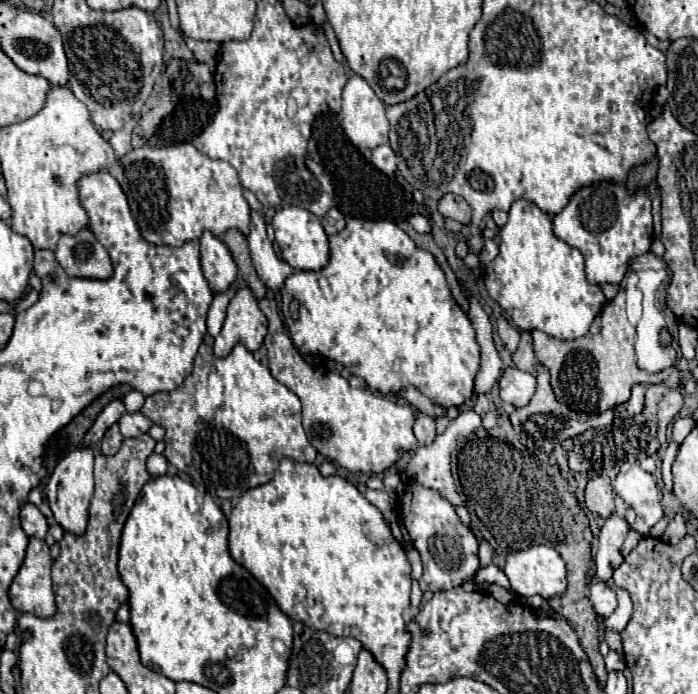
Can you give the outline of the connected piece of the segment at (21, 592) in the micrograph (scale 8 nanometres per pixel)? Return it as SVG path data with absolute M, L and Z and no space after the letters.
M29 538L25 560L9 588L9 600L17 612L31 612L39 618L51 618L55 614L51 564L49 546L43 540Z

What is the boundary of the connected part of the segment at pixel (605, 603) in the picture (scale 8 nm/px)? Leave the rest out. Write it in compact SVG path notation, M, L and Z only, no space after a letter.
M603 580L599 582L593 582L591 584L591 596L589 596L595 612L603 618L603 616L609 616L615 608L617 608L617 598L615 598L615 592L611 588L607 588L607 584Z

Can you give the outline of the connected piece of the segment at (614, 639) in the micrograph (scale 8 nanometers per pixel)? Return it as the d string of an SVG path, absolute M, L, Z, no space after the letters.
M606 630L604 633L604 639L611 650L615 650L620 654L623 654L623 645L620 633Z

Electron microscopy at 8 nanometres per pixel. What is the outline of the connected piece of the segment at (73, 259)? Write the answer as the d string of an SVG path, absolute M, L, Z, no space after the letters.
M89 228L69 236L63 234L57 242L55 256L69 276L79 278L107 278L111 276L111 260L103 244Z

